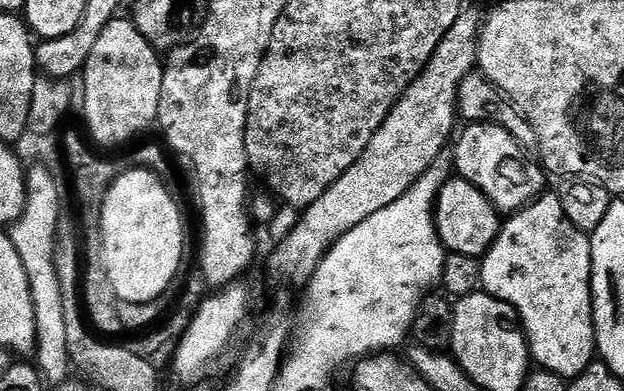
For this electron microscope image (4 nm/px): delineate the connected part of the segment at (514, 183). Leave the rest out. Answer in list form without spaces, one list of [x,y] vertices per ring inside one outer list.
[[[471,123],[466,128],[467,130],[463,134],[460,132],[453,141],[454,172],[458,176],[473,183],[473,187],[484,193],[503,215],[518,213],[520,209],[524,209],[540,196],[538,179],[531,174],[530,167],[523,162],[525,150],[519,146],[517,139],[513,139],[513,135],[509,135],[509,131],[505,131],[505,127]]]

